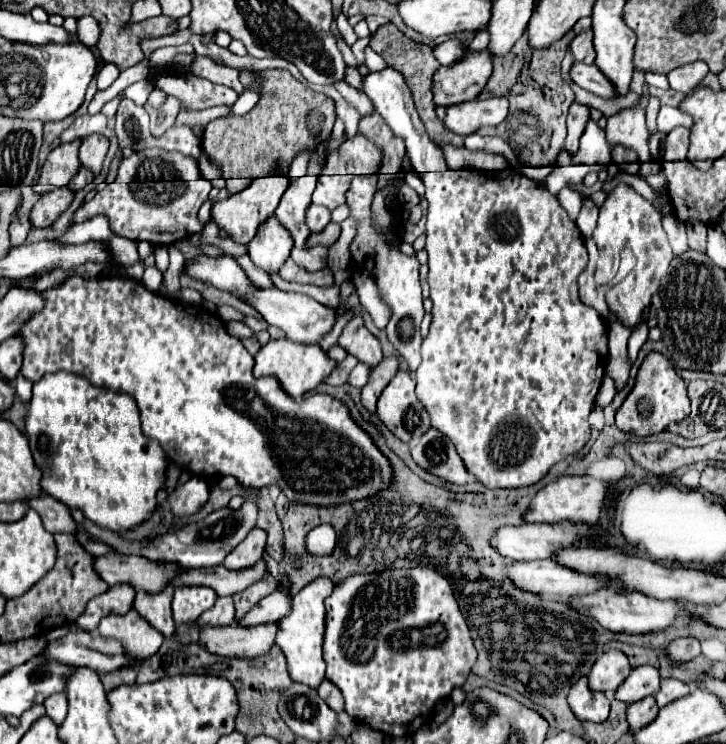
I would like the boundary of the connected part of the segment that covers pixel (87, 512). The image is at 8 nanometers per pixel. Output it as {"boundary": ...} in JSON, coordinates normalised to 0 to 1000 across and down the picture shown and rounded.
{"boundary":[[[99,500],[61,503],[44,519],[44,538],[39,543],[36,583],[41,589],[41,605],[50,624],[61,632],[61,661],[96,683],[110,683],[116,694],[143,710],[168,712],[182,710],[207,696],[215,683],[215,661],[226,651],[226,634],[231,626],[226,605],[198,589],[193,578],[193,556],[187,538],[179,530],[149,524],[146,519],[129,519],[116,505]]]}

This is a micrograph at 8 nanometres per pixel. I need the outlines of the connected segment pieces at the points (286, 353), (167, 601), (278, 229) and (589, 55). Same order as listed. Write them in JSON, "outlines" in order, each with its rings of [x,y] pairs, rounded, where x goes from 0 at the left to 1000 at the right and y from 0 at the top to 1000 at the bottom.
{"outlines":[[[[397,454],[372,457],[366,465],[358,468],[358,473],[350,478],[350,484],[353,484],[350,505],[353,508],[380,505],[383,513],[388,516],[388,522],[402,535],[413,535],[416,530],[433,524],[463,495],[463,487],[441,465],[435,465],[435,462],[427,462],[427,465],[424,462],[408,462],[408,460],[399,460]]],[[[234,785],[213,800],[191,794],[185,809],[185,817],[193,823],[193,828],[226,858],[237,858],[242,847],[236,819],[240,792],[241,789]]],[[[380,290],[369,293],[358,306],[350,323],[342,328],[344,349],[361,360],[364,366],[375,368],[383,366],[386,358],[394,352],[402,336],[402,317],[399,312],[380,296]]],[[[807,40],[804,46],[796,46],[796,48],[788,54],[785,67],[788,67],[793,83],[818,86],[821,70],[818,70],[818,62],[815,62],[815,40]]]]}

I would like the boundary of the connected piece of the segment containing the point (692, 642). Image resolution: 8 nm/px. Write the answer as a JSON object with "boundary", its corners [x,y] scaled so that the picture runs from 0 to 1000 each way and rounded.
{"boundary":[[[931,858],[917,868],[917,876],[920,882],[931,882],[931,887],[953,887],[967,874],[964,874],[964,860],[959,858]]]}

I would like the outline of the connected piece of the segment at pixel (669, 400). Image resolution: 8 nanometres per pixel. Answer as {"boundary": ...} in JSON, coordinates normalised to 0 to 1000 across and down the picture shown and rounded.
{"boundary":[[[895,473],[876,503],[873,522],[868,524],[868,530],[848,554],[848,573],[857,581],[873,586],[895,586],[917,578],[923,567],[939,567],[948,559],[950,559],[950,535],[945,530],[942,511],[928,500],[926,487],[915,476]]]}

